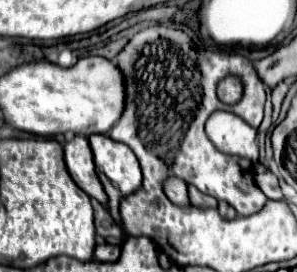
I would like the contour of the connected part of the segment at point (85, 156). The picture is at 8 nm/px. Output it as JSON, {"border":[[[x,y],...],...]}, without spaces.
{"border":[[[77,135],[73,141],[65,143],[65,163],[67,163],[69,175],[73,177],[73,181],[89,197],[95,197],[107,209],[107,193],[103,191],[103,185],[97,179],[95,165],[93,165],[93,153],[91,153],[87,137]]]}

